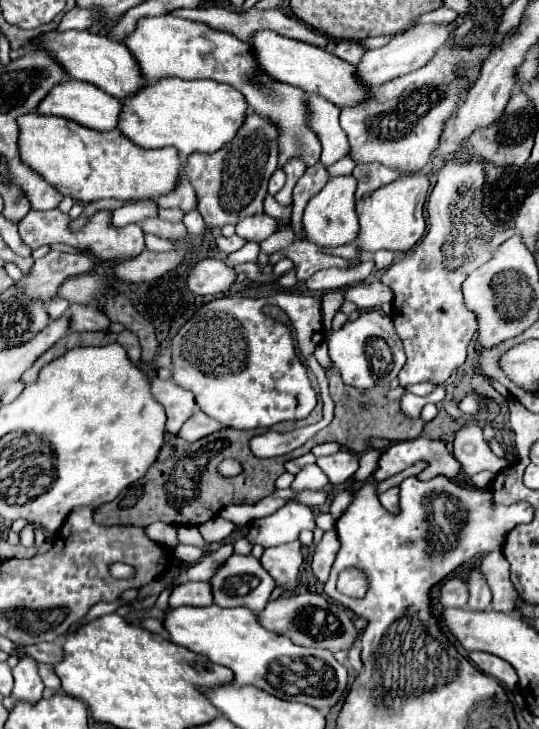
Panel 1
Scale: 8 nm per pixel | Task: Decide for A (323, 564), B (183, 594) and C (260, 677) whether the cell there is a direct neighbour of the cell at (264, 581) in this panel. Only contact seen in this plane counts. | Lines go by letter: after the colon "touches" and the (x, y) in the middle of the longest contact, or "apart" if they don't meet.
A: apart
B: touches (211, 591)
C: touches (236, 606)

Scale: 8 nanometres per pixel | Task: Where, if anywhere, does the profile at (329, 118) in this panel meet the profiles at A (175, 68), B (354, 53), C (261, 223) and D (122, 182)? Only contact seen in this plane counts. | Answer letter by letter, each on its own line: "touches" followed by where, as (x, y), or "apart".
A: touches (312, 127)
B: apart
C: apart
D: apart

